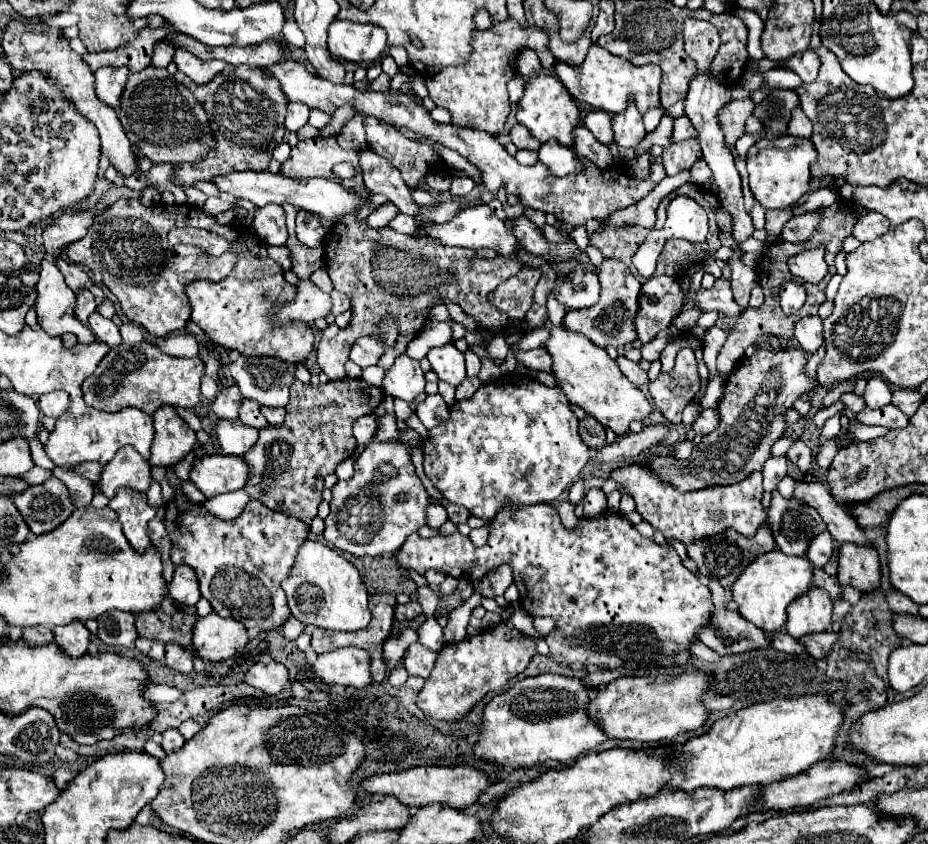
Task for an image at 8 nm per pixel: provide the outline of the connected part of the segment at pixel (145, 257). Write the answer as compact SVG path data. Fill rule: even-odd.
M117 200L113 206L101 210L99 216L95 216L95 222L85 238L67 246L67 258L73 264L81 264L93 272L99 272L101 282L113 292L123 314L131 322L147 328L149 334L163 338L185 328L189 322L191 306L185 294L185 284L201 276L217 282L225 278L235 264L233 254L231 258L217 258L215 264L211 262L211 270L207 266L203 268L203 262L175 254L169 254L167 262L161 264L161 250L167 248L167 232L171 228L189 226L215 230L215 234L227 240L237 238L237 230L231 224L219 224L215 218L205 216L203 210L191 208L187 204L143 206L139 200Z

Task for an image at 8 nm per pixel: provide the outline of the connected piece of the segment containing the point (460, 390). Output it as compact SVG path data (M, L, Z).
M465 378L457 386L457 398L471 398L477 392L479 386L481 386L481 380L479 378Z

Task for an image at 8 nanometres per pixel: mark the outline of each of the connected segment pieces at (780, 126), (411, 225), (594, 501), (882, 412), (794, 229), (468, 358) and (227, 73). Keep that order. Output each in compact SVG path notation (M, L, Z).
M777 90L763 104L757 104L753 114L767 126L771 134L785 134L791 110L799 106L799 98L793 90Z
M399 214L389 226L395 228L397 232L403 232L403 234L415 234L417 222L415 222L411 216L407 216L407 214Z
M591 488L585 498L583 498L583 504L585 504L585 516L601 516L605 510L607 510L607 496L599 490L599 488Z
M887 404L883 408L879 408L879 410L865 408L865 410L857 412L857 420L863 422L863 424L885 426L885 428L891 428L891 430L893 428L903 428L909 422L909 418L897 406L893 406L893 404Z
M807 212L807 214L803 214L803 216L793 216L793 218L783 226L781 238L787 240L787 242L793 242L793 244L805 242L805 240L813 234L813 230L815 230L815 226L817 226L819 222L821 222L821 216L819 216L817 212Z
M473 350L465 352L465 362L467 362L467 376L477 376L481 370L481 360Z
M227 66L217 74L209 84L197 86L191 84L183 72L177 72L175 78L193 90L197 100L207 110L213 138L217 140L217 150L207 156L207 160L197 164L183 164L175 168L175 182L191 186L197 180L211 180L217 174L227 174L233 170L267 170L271 162L271 152L285 136L285 110L287 98L279 88L279 80L267 76L265 68L231 68Z

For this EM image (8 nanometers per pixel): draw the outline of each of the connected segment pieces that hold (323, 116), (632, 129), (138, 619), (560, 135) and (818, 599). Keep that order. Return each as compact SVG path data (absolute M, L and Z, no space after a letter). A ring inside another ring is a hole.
M313 108L313 110L311 110L311 118L309 118L309 124L311 124L311 126L315 126L315 128L323 128L323 126L329 122L329 118L331 118L331 116L329 116L327 112Z
M627 100L625 112L615 114L613 132L615 132L615 142L625 148L635 148L645 138L647 130L643 126L643 116L639 114L633 100Z
M165 596L163 604L155 608L155 612L135 614L135 626L139 636L159 640L167 644L169 640L179 646L191 646L191 626L197 620L197 608L175 604L169 596Z
M537 74L525 82L525 96L517 104L517 120L541 142L555 138L563 146L573 146L573 130L579 124L579 108L557 76Z
M811 586L807 594L787 606L787 634L801 638L811 632L825 632L831 626L831 608L827 590Z

